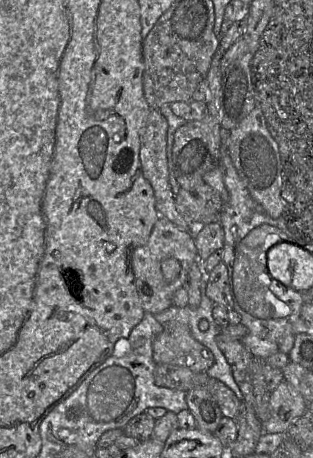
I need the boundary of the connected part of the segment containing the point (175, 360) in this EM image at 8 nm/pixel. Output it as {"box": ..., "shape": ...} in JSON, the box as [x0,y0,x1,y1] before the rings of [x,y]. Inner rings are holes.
{"box":[153,324,213,372],"shape":[[[166,324],[153,342],[156,364],[186,367],[194,372],[206,372],[213,363],[212,352],[198,342],[186,324]]]}

